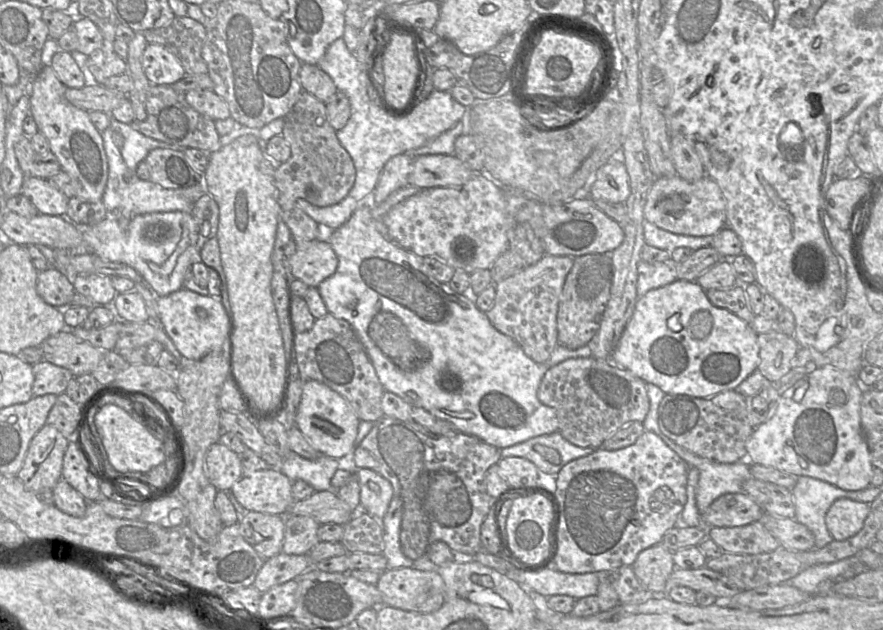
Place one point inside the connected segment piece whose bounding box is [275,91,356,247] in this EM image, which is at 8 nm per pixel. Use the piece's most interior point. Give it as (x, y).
(320, 171)

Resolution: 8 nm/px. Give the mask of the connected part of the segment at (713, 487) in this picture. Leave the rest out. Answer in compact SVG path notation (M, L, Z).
M666 435L661 437L689 467L696 467L699 480L696 488L697 508L702 515L718 497L729 493L744 493L744 483L752 478L748 460L725 464L701 458L677 445Z

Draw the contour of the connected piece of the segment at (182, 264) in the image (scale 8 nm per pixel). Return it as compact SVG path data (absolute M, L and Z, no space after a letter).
M153 212L135 215L126 231L123 231L116 218L105 218L101 222L90 226L78 226L82 231L84 247L79 250L69 250L74 254L93 253L104 261L121 262L133 267L142 277L149 288L156 296L166 296L183 287L184 276L191 269L192 265L202 262L200 250L197 249L199 226L191 213L173 212Z

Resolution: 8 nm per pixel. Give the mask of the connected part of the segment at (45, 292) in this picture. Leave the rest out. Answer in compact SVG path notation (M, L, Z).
M54 267L40 271L36 290L39 296L57 309L65 309L75 294L73 284Z

